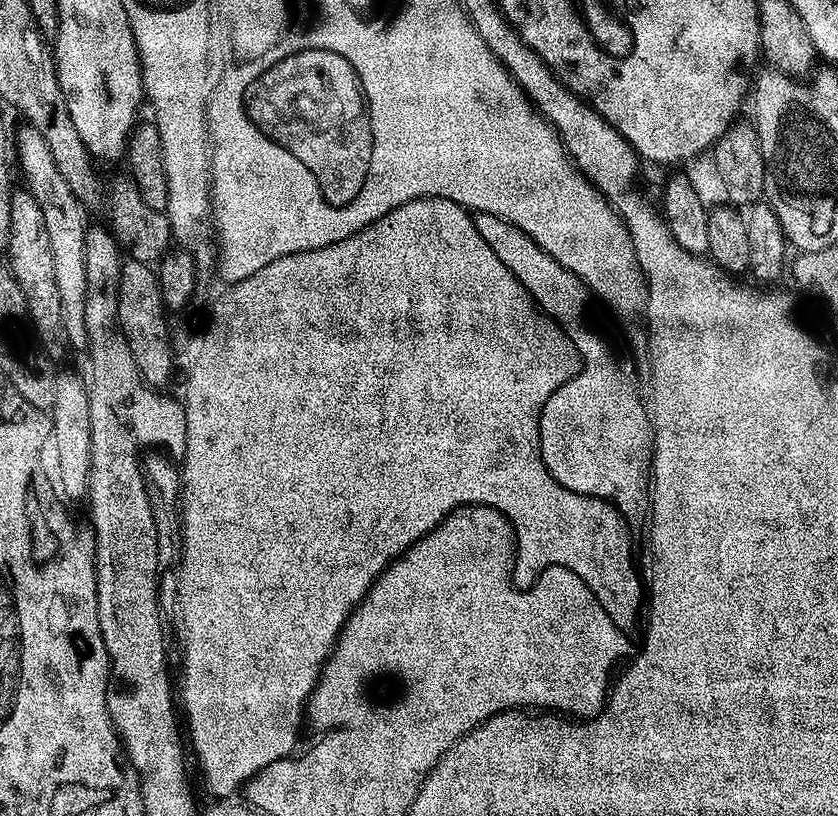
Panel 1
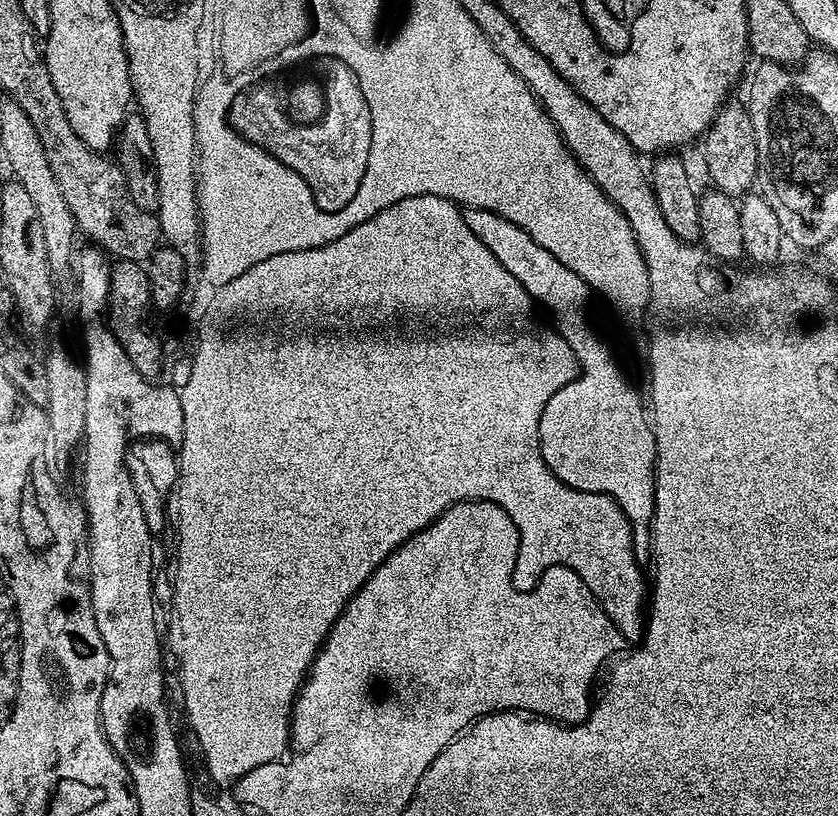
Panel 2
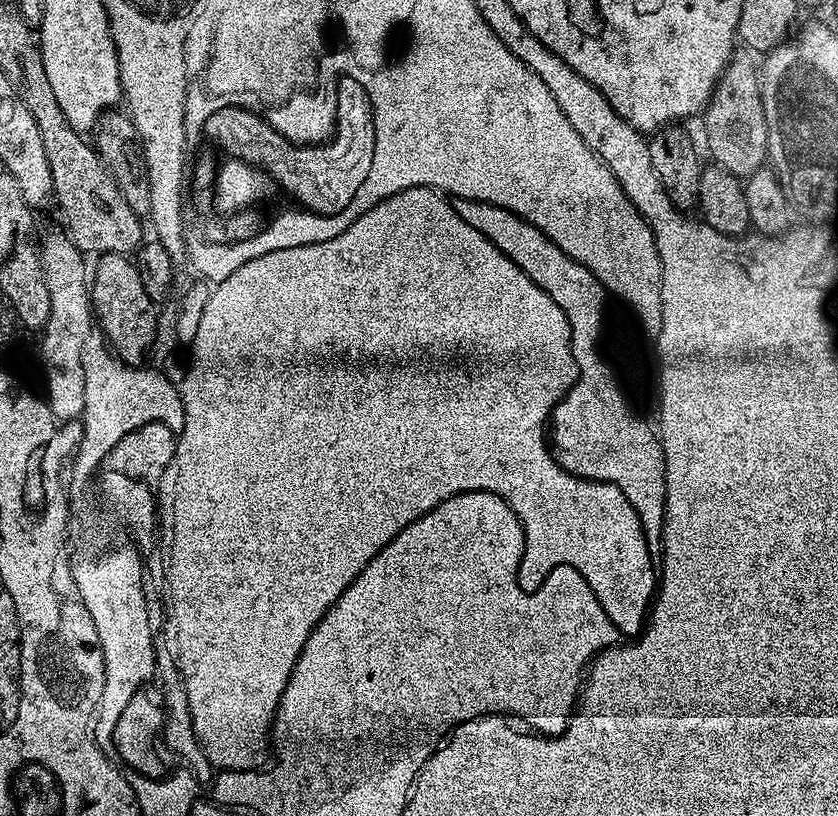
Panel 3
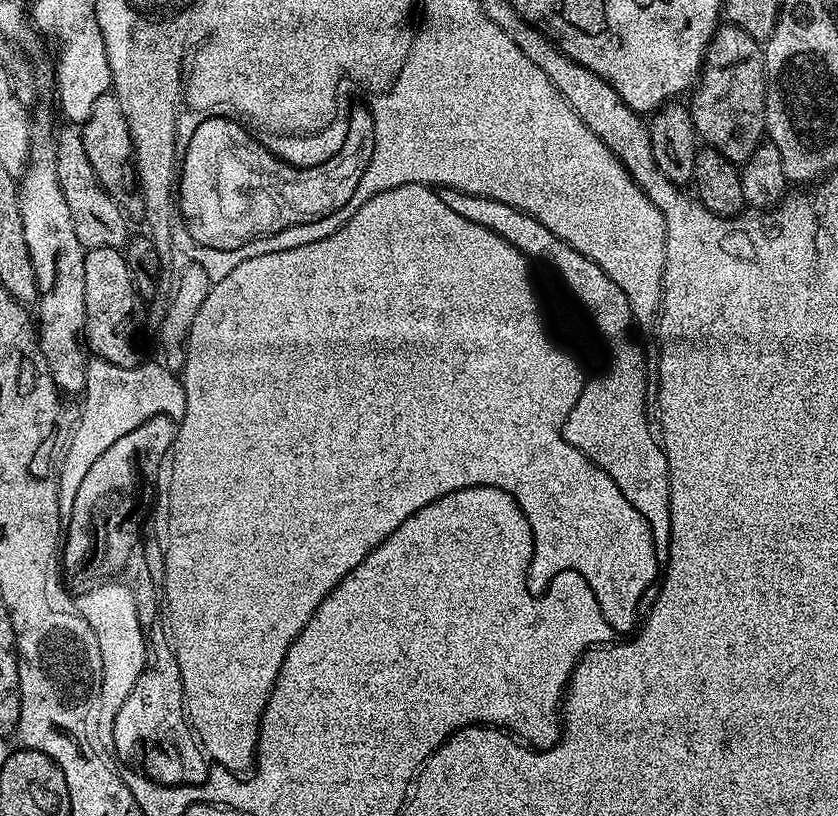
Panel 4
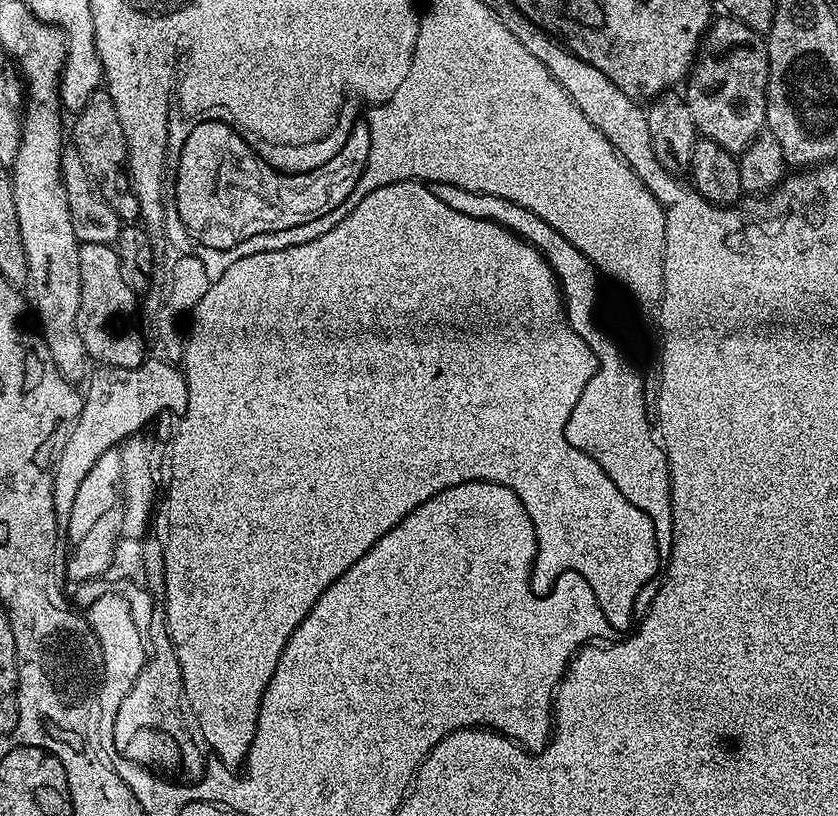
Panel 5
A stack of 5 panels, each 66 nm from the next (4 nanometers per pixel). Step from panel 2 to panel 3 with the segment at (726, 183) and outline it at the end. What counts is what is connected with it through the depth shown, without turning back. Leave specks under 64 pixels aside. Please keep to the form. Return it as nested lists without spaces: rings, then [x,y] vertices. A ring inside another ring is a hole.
[[[739,58],[729,60],[702,113],[704,140],[713,165],[737,178],[748,177],[763,165],[767,157],[766,122],[763,121],[756,74],[755,63],[747,64]]]

